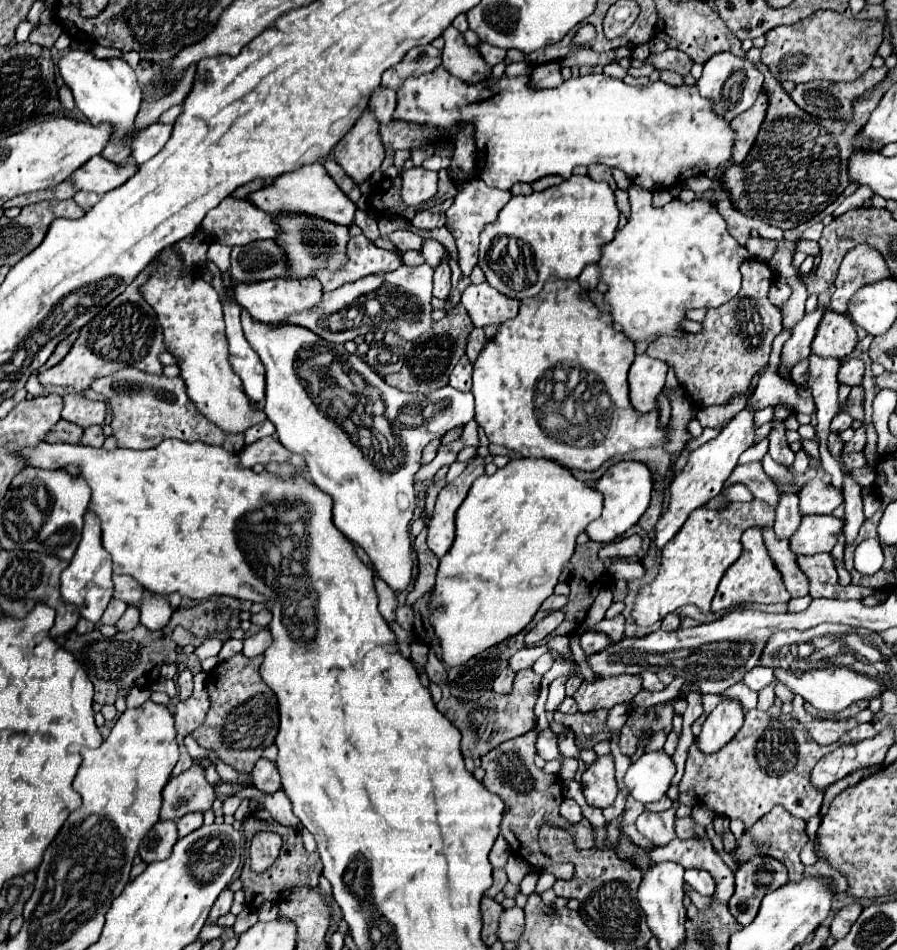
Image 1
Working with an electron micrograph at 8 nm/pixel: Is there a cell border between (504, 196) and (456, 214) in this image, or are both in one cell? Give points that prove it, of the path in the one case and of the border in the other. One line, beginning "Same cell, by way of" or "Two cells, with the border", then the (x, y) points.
Same cell, by way of (479, 204)

